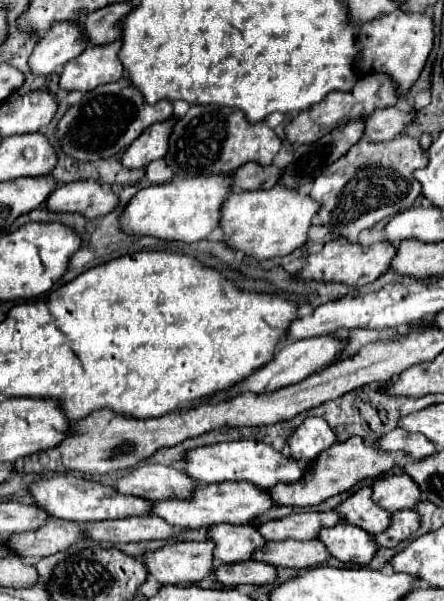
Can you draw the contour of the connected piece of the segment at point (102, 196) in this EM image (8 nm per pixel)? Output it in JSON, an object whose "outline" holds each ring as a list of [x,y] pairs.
{"outline":[[[74,181],[58,185],[48,199],[48,207],[54,211],[80,211],[88,219],[110,213],[118,205],[118,195],[102,187],[96,181]]]}

